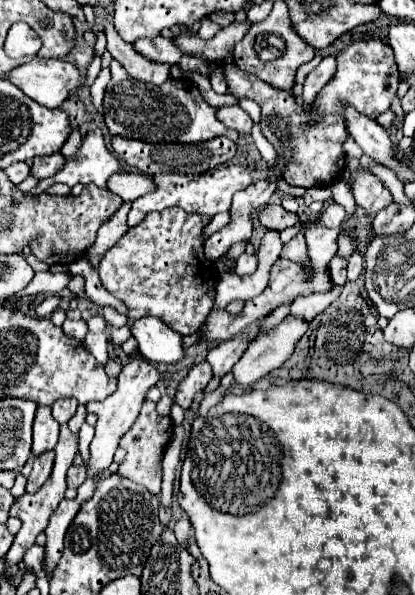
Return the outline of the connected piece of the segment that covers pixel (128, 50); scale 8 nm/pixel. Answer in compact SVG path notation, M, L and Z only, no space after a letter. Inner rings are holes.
M105 18L103 32L107 36L107 52L123 64L123 68L137 80L149 82L149 84L163 84L169 78L169 64L159 64L143 54L139 54L131 44L123 42L121 36L113 28L113 20Z

